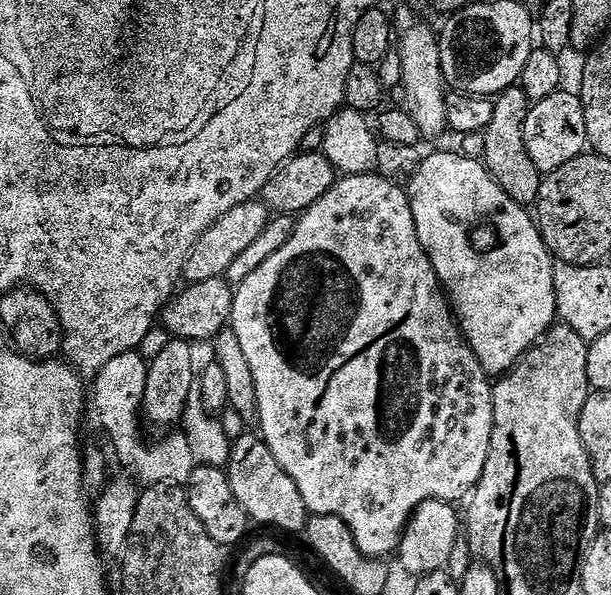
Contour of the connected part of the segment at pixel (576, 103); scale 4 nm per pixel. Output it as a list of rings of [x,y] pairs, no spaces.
[[[557,92],[533,105],[524,119],[524,143],[528,155],[547,176],[560,170],[570,160],[580,157],[589,145],[588,124],[584,118],[584,103],[575,93]]]

